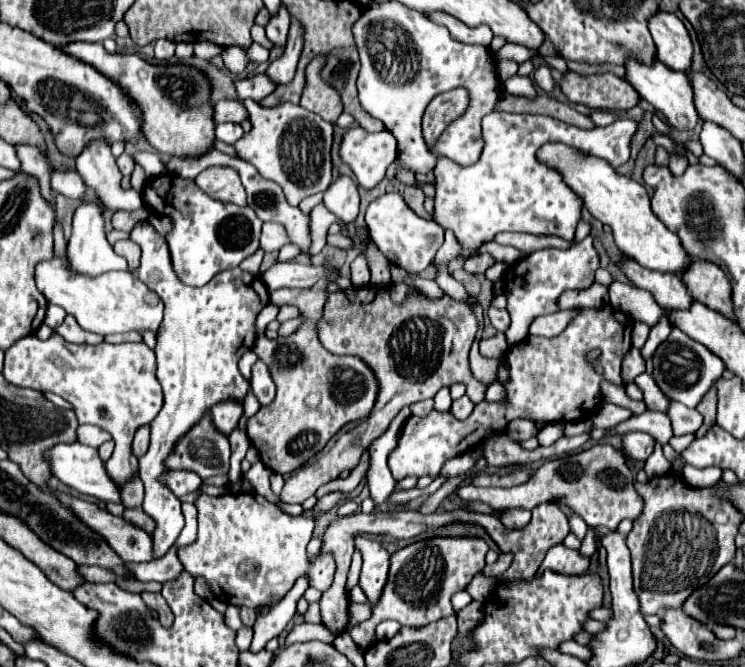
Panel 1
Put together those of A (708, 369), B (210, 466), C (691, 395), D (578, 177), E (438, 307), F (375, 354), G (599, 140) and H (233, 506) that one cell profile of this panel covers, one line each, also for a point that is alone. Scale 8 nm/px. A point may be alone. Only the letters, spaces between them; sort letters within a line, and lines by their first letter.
A C
B
D
E F
G
H

